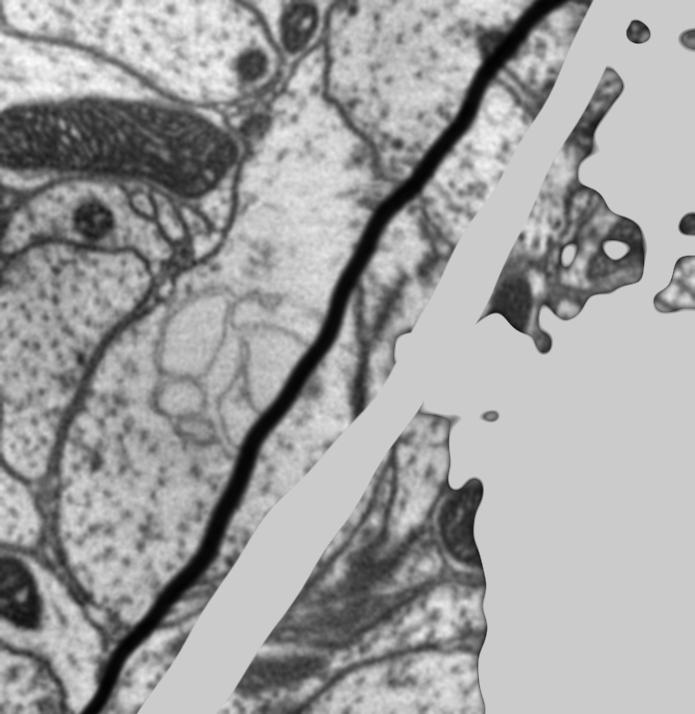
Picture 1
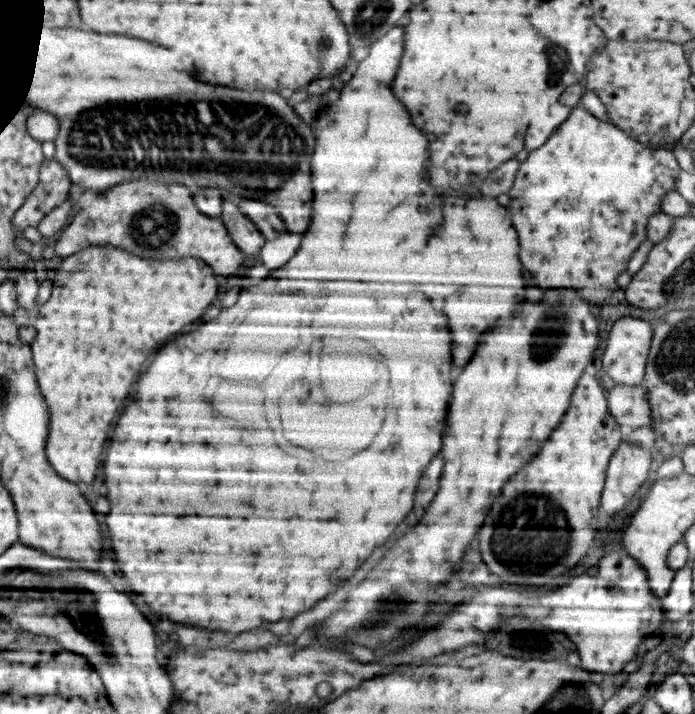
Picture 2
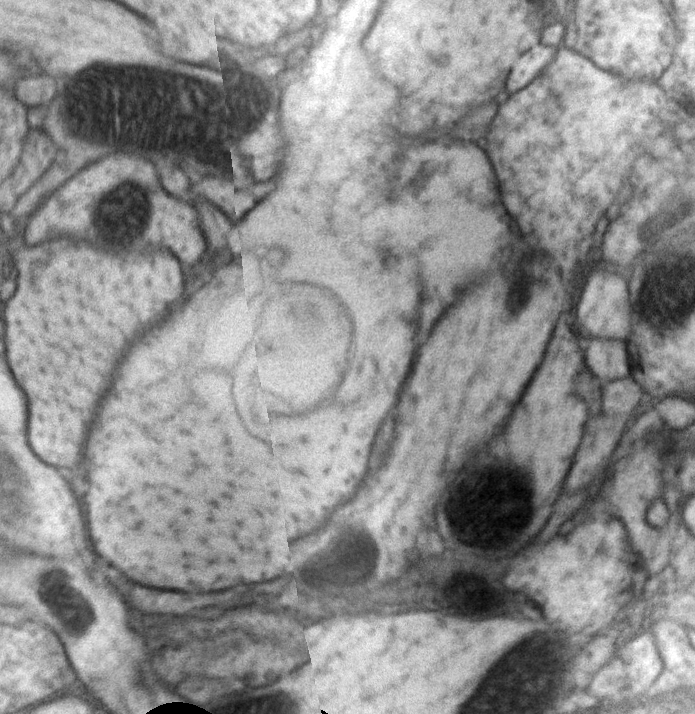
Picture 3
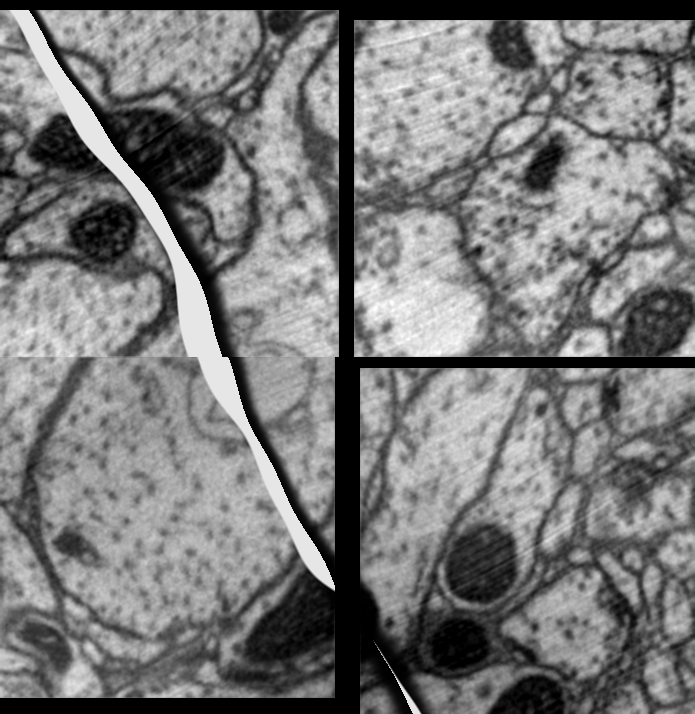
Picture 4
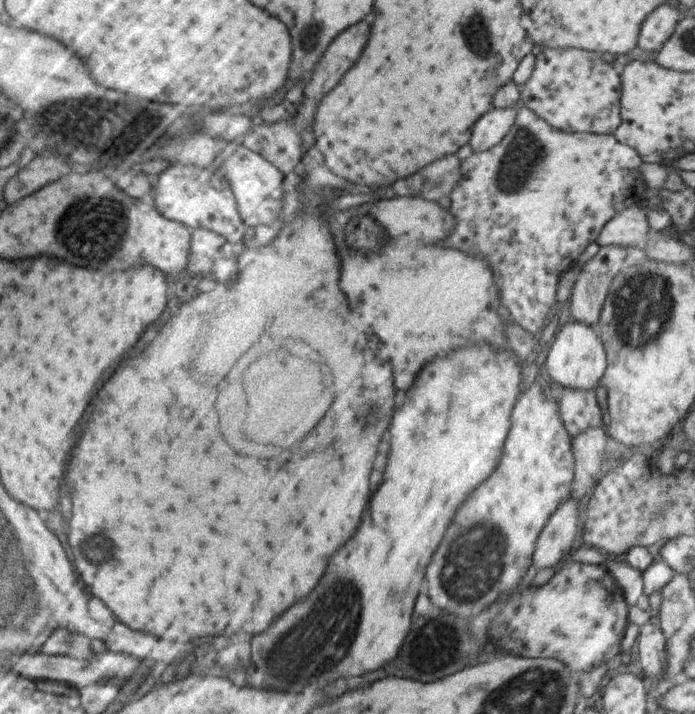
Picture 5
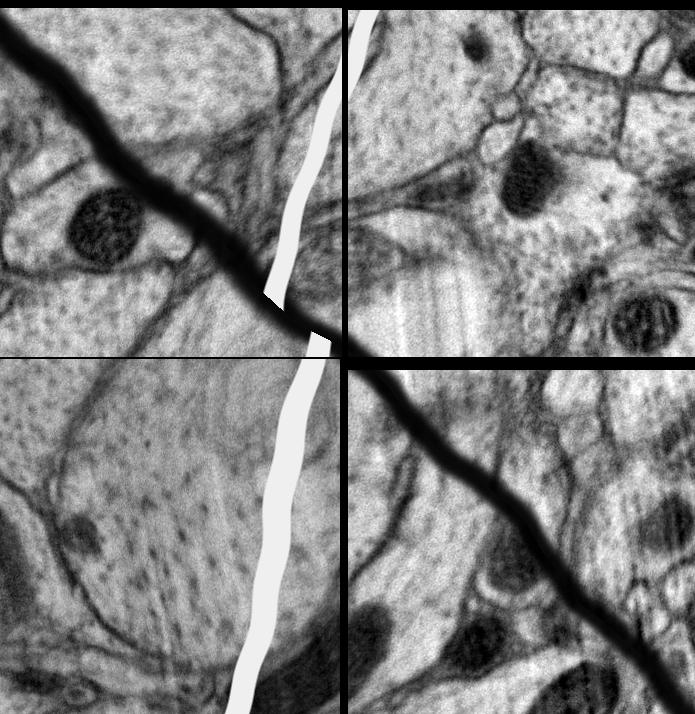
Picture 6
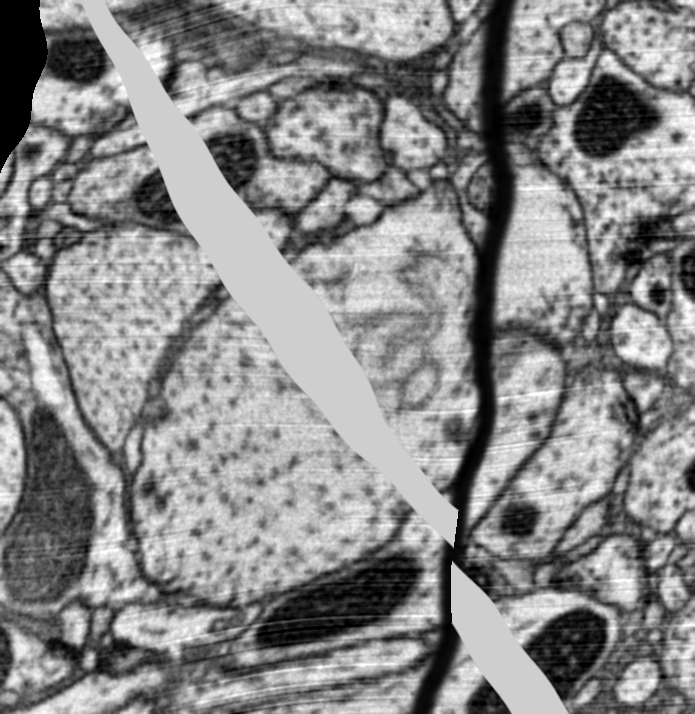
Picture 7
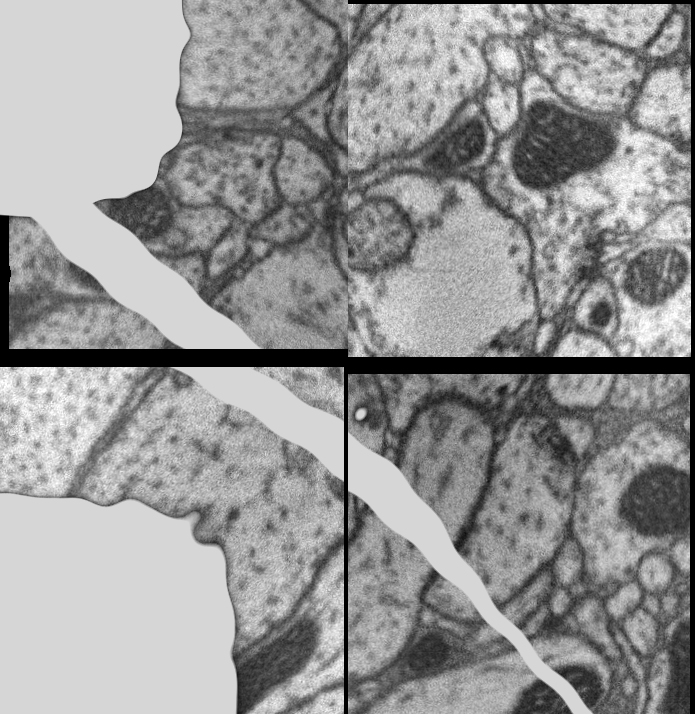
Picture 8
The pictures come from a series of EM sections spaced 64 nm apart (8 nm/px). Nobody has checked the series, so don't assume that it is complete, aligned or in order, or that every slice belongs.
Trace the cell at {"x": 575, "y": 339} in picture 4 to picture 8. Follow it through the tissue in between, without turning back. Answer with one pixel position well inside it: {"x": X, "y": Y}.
{"x": 581, "y": 380}

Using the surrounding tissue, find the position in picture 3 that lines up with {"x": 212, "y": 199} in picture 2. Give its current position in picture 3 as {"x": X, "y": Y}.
{"x": 181, "y": 183}

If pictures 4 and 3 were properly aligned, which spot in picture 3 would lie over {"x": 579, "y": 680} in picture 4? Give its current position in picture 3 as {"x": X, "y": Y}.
{"x": 591, "y": 632}

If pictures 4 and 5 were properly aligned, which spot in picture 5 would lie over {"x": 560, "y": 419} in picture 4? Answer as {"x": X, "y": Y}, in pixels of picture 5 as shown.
{"x": 560, "y": 415}

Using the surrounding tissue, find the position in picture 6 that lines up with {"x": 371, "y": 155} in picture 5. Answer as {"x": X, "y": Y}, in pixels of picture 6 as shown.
{"x": 368, "y": 168}

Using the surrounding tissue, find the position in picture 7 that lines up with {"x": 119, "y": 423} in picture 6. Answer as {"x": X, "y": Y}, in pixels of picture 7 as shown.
{"x": 197, "y": 380}

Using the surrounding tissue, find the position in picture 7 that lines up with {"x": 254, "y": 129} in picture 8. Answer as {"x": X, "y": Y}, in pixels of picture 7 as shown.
{"x": 358, "y": 79}

